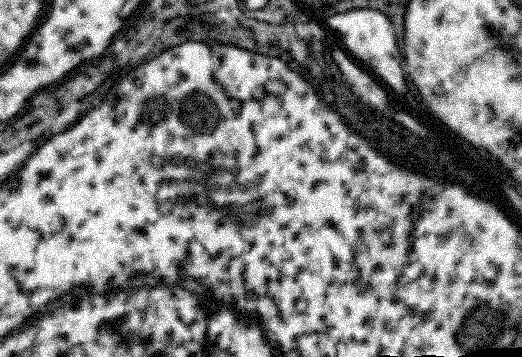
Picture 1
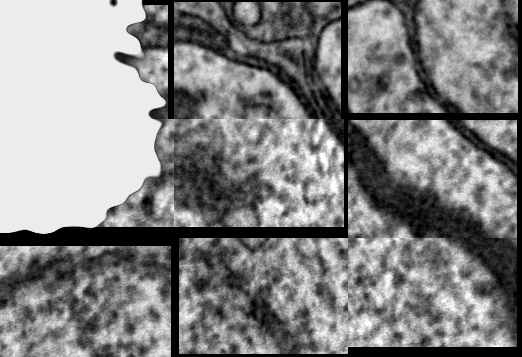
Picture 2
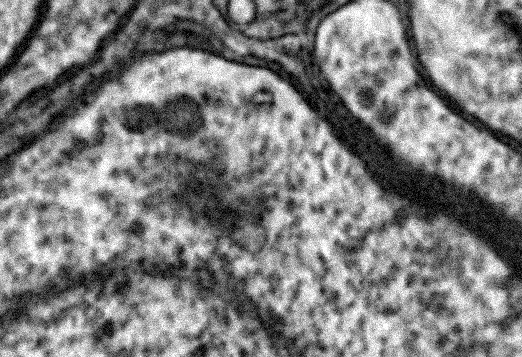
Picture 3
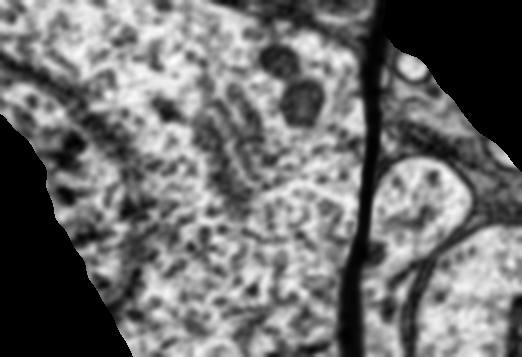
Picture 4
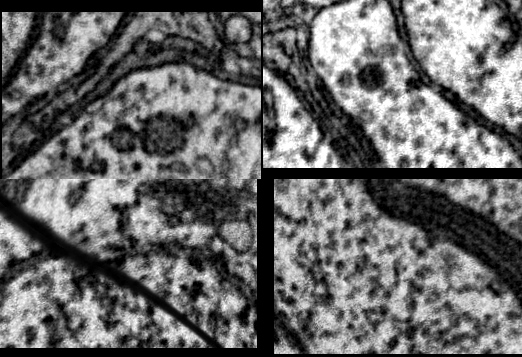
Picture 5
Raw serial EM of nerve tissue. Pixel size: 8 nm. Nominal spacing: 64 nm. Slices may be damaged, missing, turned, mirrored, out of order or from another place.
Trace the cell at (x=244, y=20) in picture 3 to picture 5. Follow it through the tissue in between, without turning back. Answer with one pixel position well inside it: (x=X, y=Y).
(x=238, y=30)

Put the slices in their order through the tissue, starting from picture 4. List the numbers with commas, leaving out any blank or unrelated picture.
4, 1, 3, 2, 5

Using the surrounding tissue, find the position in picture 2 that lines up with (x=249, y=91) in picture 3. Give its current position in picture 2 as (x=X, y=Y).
(x=248, y=92)

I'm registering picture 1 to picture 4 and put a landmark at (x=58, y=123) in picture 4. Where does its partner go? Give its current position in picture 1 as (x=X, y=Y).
(x=93, y=325)

